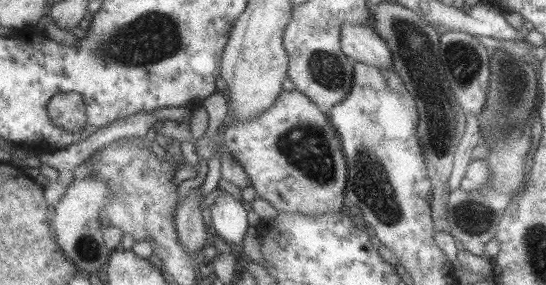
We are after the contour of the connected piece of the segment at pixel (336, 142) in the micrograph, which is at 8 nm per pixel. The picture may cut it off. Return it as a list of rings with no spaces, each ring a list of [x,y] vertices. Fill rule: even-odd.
[[[296,88],[280,90],[274,101],[264,111],[258,112],[243,124],[226,126],[223,140],[225,148],[246,172],[256,197],[265,199],[277,213],[301,213],[313,217],[342,211],[346,163],[340,138],[326,114]]]

